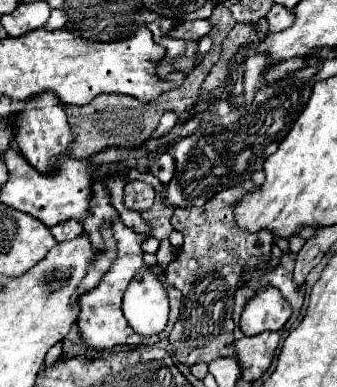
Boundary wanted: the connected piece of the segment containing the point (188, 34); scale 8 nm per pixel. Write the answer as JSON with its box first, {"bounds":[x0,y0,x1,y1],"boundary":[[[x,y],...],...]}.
{"bounds":[167,20,211,40],"boundary":[[[195,20],[195,22],[181,22],[177,28],[169,30],[167,36],[171,38],[181,38],[181,40],[199,40],[205,34],[211,32],[211,22],[209,20]]]}

